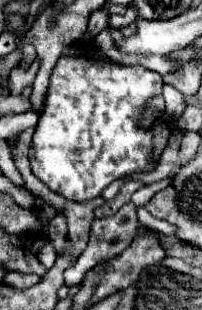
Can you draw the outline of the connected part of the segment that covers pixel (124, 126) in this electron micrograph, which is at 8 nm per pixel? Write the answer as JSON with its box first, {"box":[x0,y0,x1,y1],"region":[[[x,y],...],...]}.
{"box":[31,56,161,202],"region":[[[87,56],[59,58],[51,74],[51,84],[45,96],[45,112],[39,116],[39,124],[31,146],[31,168],[33,174],[43,180],[53,192],[73,202],[85,202],[101,196],[113,180],[147,168],[149,154],[153,148],[151,130],[139,128],[143,106],[149,98],[161,94],[161,76],[141,66],[115,66],[101,64]]]}

